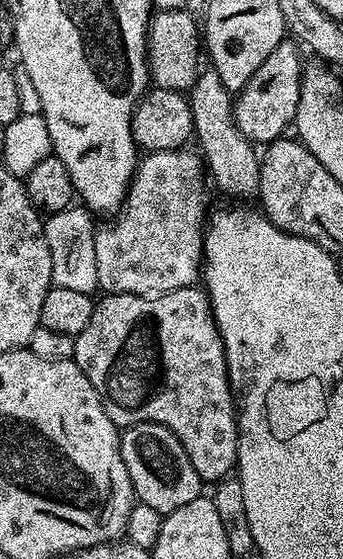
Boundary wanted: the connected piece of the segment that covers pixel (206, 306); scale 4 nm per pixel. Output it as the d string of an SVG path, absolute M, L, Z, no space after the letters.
M192 286L160 296L104 295L93 316L75 337L75 365L97 390L105 414L116 426L154 422L165 426L185 446L193 470L204 482L228 479L239 463L237 400L227 376L227 359L215 325L211 300L202 287Z

